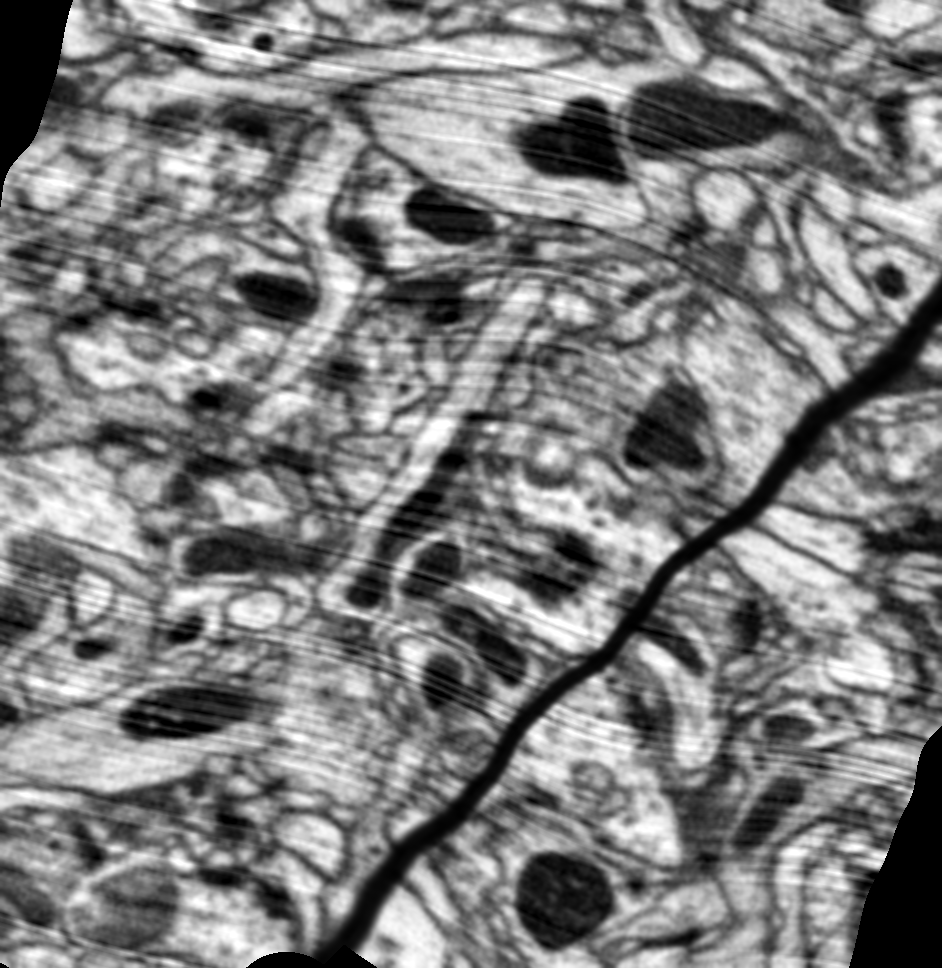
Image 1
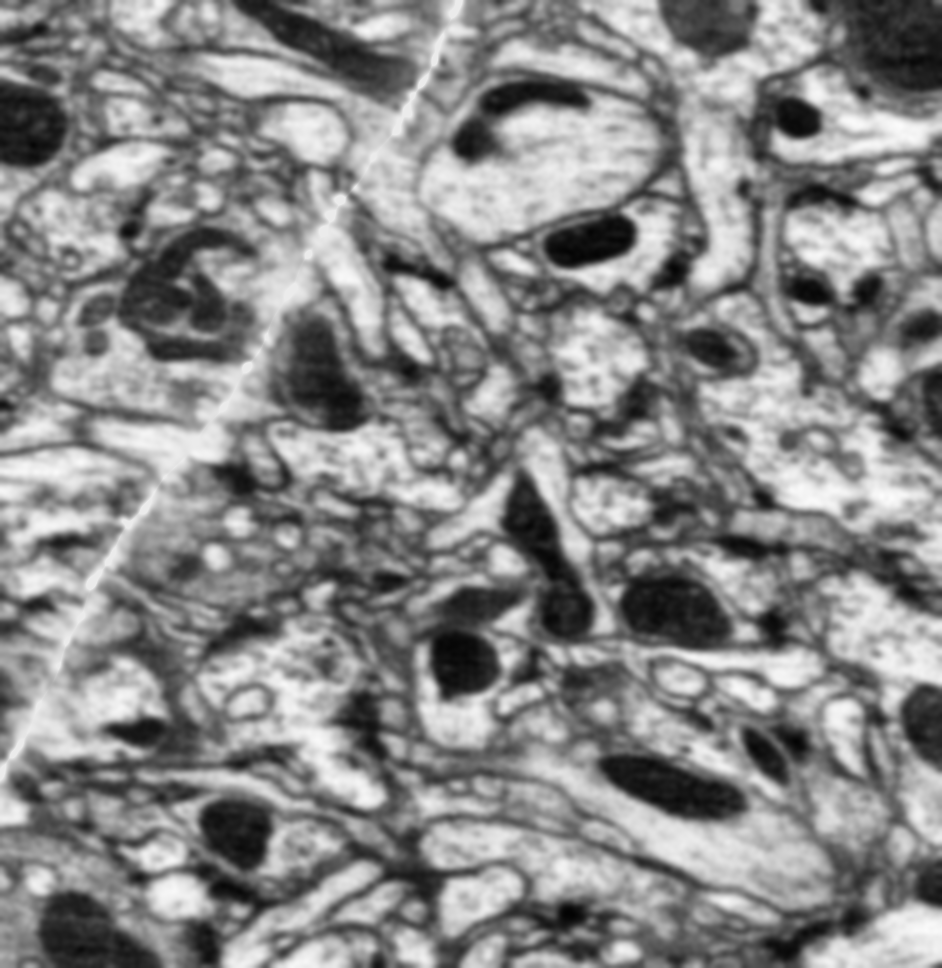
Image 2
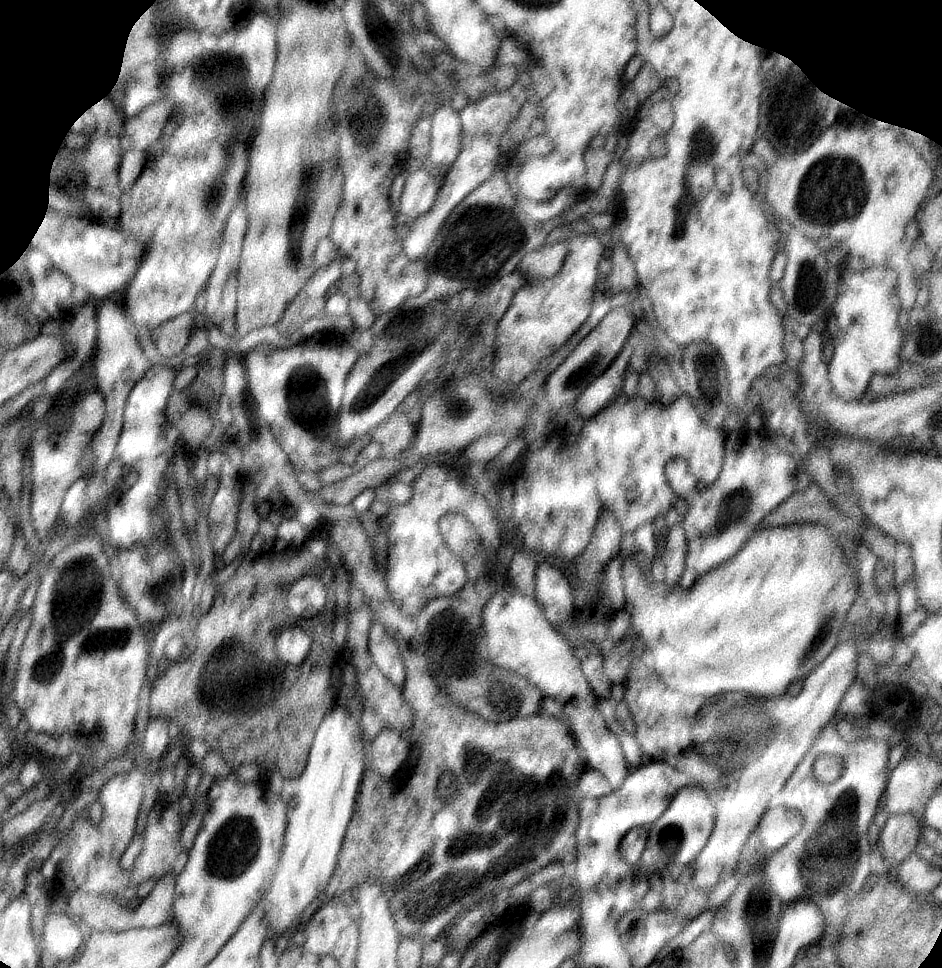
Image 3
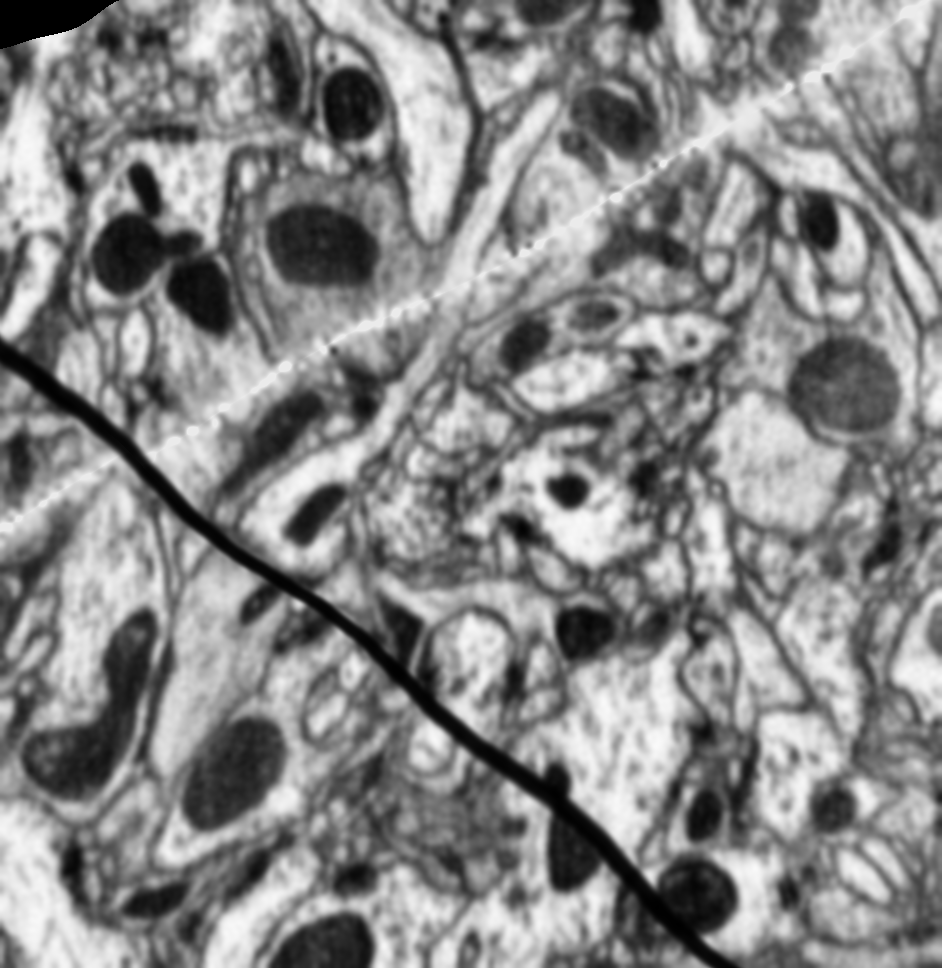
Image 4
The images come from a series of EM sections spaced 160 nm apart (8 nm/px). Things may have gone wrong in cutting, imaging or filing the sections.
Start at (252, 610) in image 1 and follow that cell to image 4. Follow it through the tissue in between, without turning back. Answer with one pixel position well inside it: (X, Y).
(333, 708)

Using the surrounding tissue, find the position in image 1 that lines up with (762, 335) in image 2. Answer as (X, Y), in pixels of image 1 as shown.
(250, 265)

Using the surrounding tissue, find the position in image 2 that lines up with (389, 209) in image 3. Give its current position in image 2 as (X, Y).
(664, 695)

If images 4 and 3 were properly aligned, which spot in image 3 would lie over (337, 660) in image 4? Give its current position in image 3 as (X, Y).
(401, 238)

